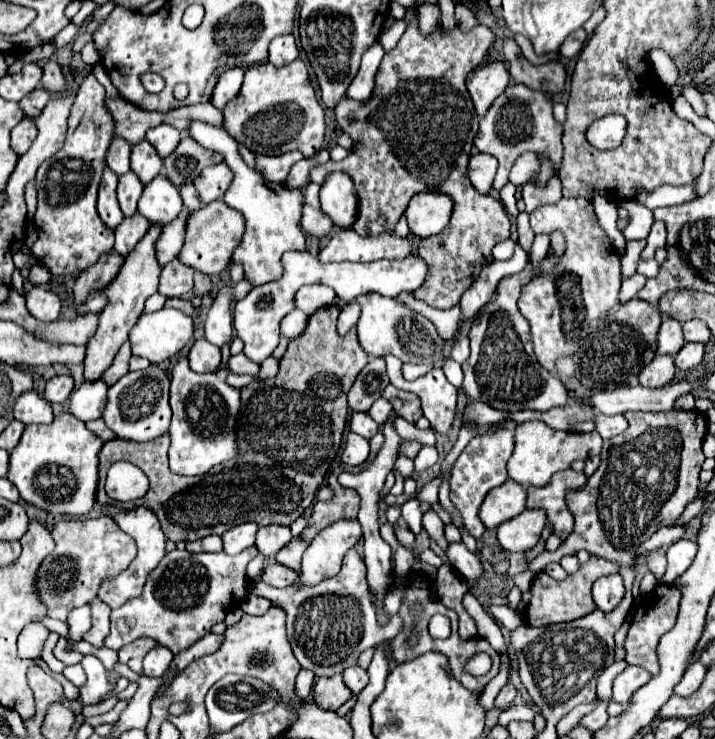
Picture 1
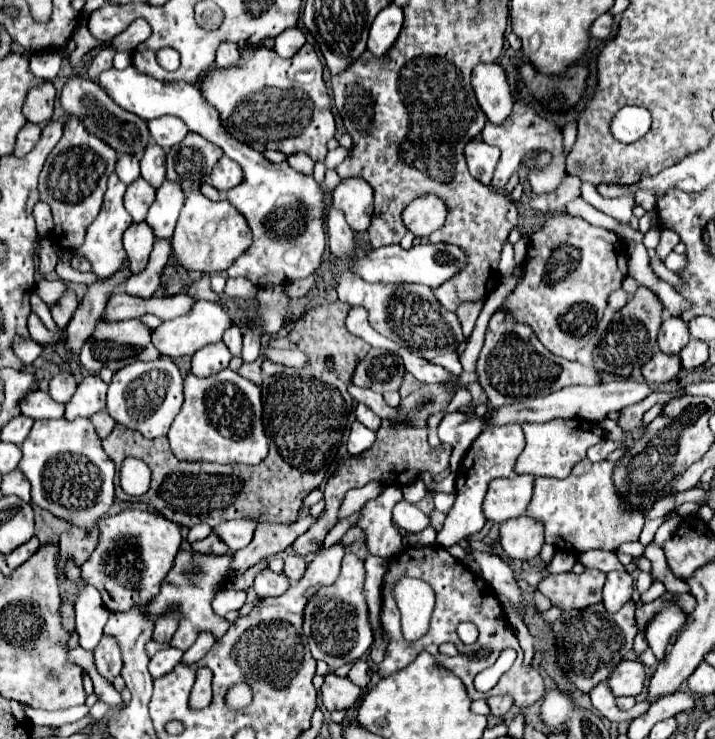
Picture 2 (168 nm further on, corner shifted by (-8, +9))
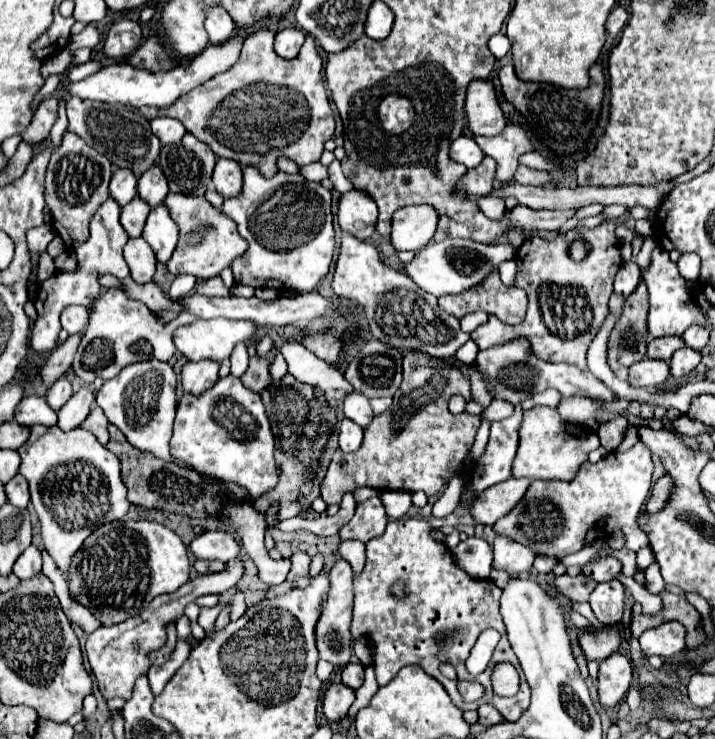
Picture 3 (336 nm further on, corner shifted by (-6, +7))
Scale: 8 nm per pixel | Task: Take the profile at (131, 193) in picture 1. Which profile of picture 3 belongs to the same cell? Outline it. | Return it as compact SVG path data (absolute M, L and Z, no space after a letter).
M136 196L126 206L122 206L120 222L130 238L138 238L142 234L142 228L144 228L148 214L150 214L150 206L140 196Z

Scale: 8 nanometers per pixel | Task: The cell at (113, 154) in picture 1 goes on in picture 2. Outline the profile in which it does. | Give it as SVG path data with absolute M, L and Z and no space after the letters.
M130 154L120 156L118 162L116 162L116 174L118 174L118 178L120 178L126 186L132 184L132 182L140 176L138 158L136 158L136 156L130 156Z

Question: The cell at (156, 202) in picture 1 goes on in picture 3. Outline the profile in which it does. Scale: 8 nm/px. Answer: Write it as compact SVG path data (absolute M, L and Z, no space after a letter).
M160 204L150 212L142 238L152 246L154 254L160 262L168 262L168 258L172 256L172 252L176 248L178 232L180 230L178 230L176 222L172 220L168 206Z

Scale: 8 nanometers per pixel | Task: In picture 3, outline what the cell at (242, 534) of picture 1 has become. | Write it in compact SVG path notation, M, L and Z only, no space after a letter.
M206 530L200 536L196 536L190 544L190 550L196 558L206 560L222 560L228 562L230 558L236 558L240 552L238 540L224 530Z

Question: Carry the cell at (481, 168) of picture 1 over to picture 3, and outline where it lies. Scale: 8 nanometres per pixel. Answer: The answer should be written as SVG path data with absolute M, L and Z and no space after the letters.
M462 136L462 138L456 138L456 140L452 142L450 158L452 158L454 162L464 164L466 168L476 168L476 166L482 164L482 160L486 158L486 154L480 150L480 146L474 142L474 138Z

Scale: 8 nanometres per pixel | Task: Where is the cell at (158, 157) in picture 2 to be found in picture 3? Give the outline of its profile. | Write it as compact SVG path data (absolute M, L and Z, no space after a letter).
M152 166L148 168L140 180L138 180L138 194L142 200L146 200L152 208L162 204L166 194L168 194L168 182L166 182L166 176L162 172L160 166Z

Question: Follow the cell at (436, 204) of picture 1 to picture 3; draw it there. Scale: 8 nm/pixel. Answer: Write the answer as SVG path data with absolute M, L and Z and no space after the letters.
M406 206L392 218L392 246L396 250L422 250L434 236L438 214L432 206Z

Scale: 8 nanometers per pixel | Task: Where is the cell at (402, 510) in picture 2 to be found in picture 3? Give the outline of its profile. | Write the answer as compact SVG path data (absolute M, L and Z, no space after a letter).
M382 492L380 498L390 518L404 518L408 508L412 506L410 492Z

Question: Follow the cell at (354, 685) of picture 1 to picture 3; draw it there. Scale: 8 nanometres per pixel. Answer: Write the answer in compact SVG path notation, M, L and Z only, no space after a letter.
M350 662L344 670L342 670L342 682L354 690L358 690L362 686L364 680L364 666L360 662Z

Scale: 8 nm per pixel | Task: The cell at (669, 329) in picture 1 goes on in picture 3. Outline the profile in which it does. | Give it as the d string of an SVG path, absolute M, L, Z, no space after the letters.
M662 336L662 338L652 338L648 342L648 352L646 352L646 358L652 358L652 360L670 360L672 354L686 346L682 336Z

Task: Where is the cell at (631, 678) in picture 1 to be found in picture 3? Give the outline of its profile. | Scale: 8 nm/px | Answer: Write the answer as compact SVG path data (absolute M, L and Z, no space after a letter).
M614 654L600 664L598 674L598 696L602 706L612 708L622 702L630 688L632 664L624 654Z

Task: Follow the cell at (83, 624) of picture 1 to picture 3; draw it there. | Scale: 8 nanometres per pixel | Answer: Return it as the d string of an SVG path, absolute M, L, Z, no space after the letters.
M48 426L36 440L30 436L18 454L22 458L20 474L30 484L32 504L42 524L46 552L54 558L66 582L70 582L70 562L82 542L98 526L120 520L130 508L126 486L120 478L120 462L88 430L74 428L64 432L60 426Z

